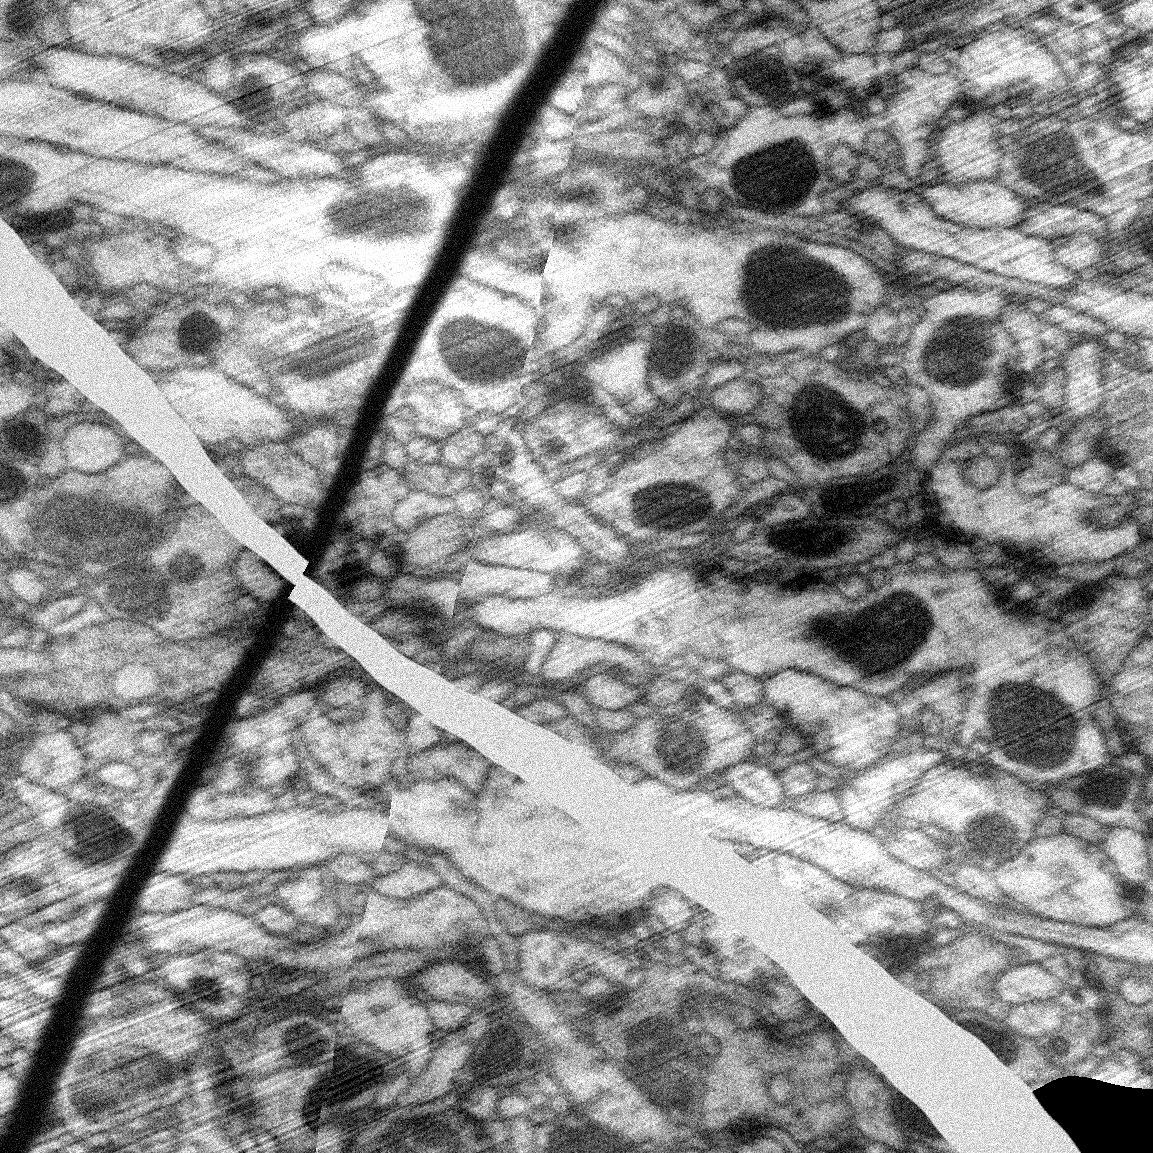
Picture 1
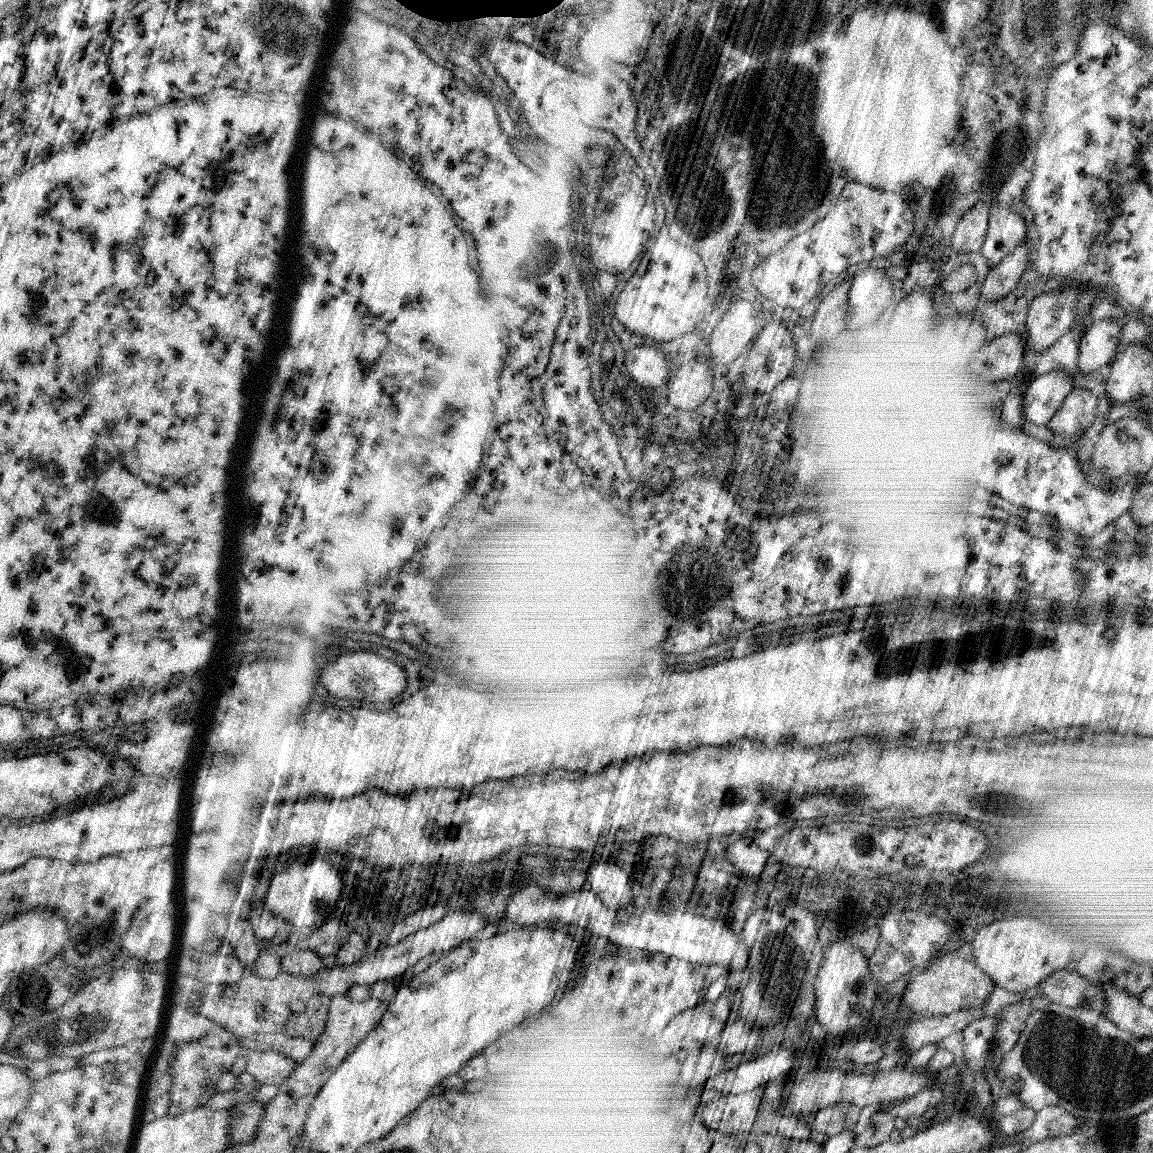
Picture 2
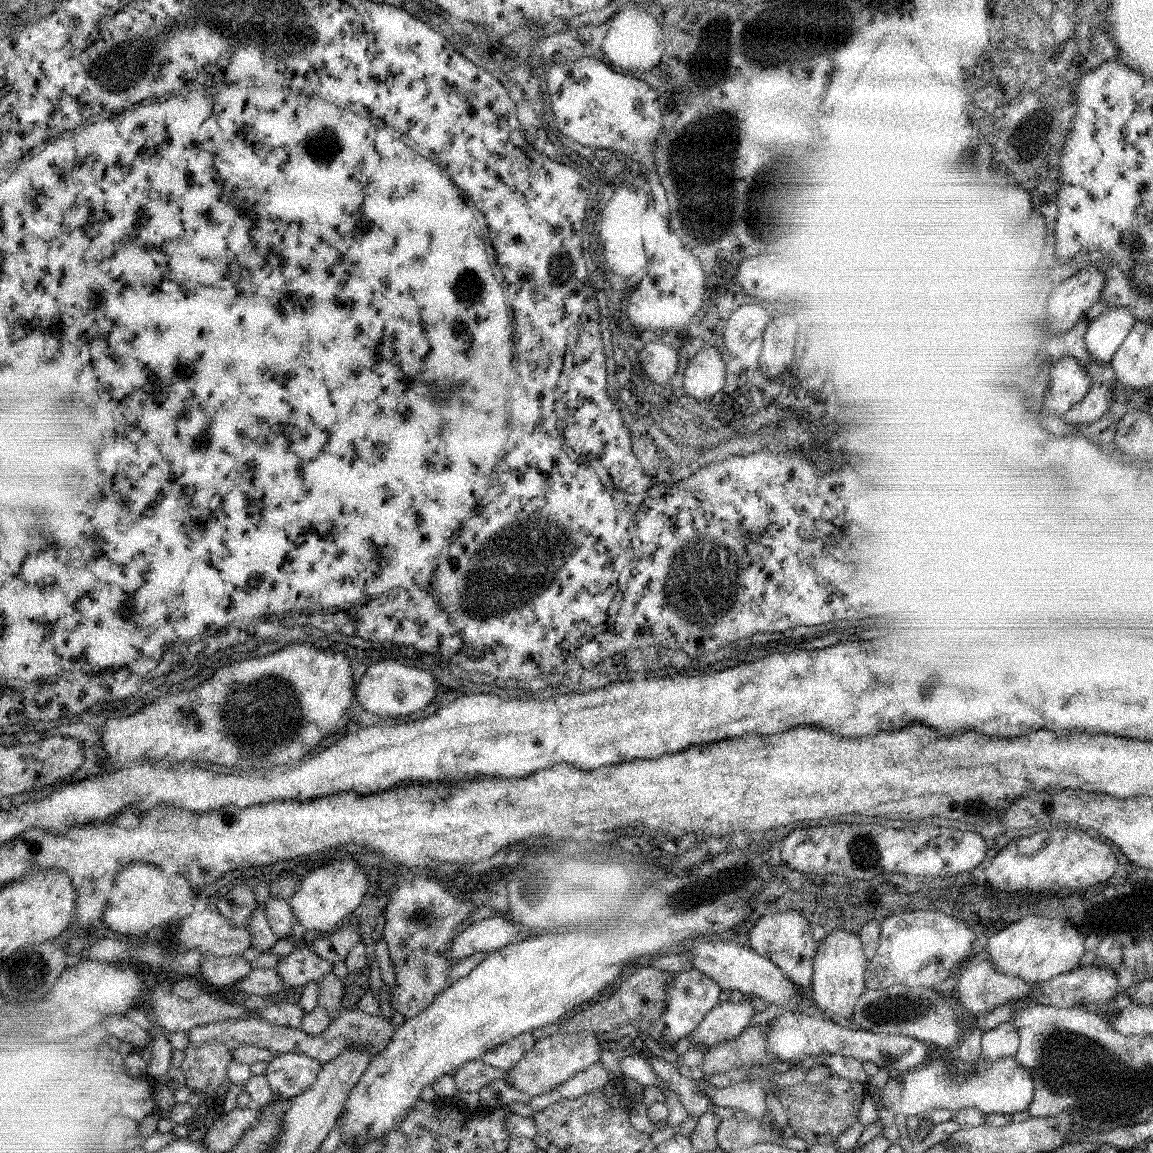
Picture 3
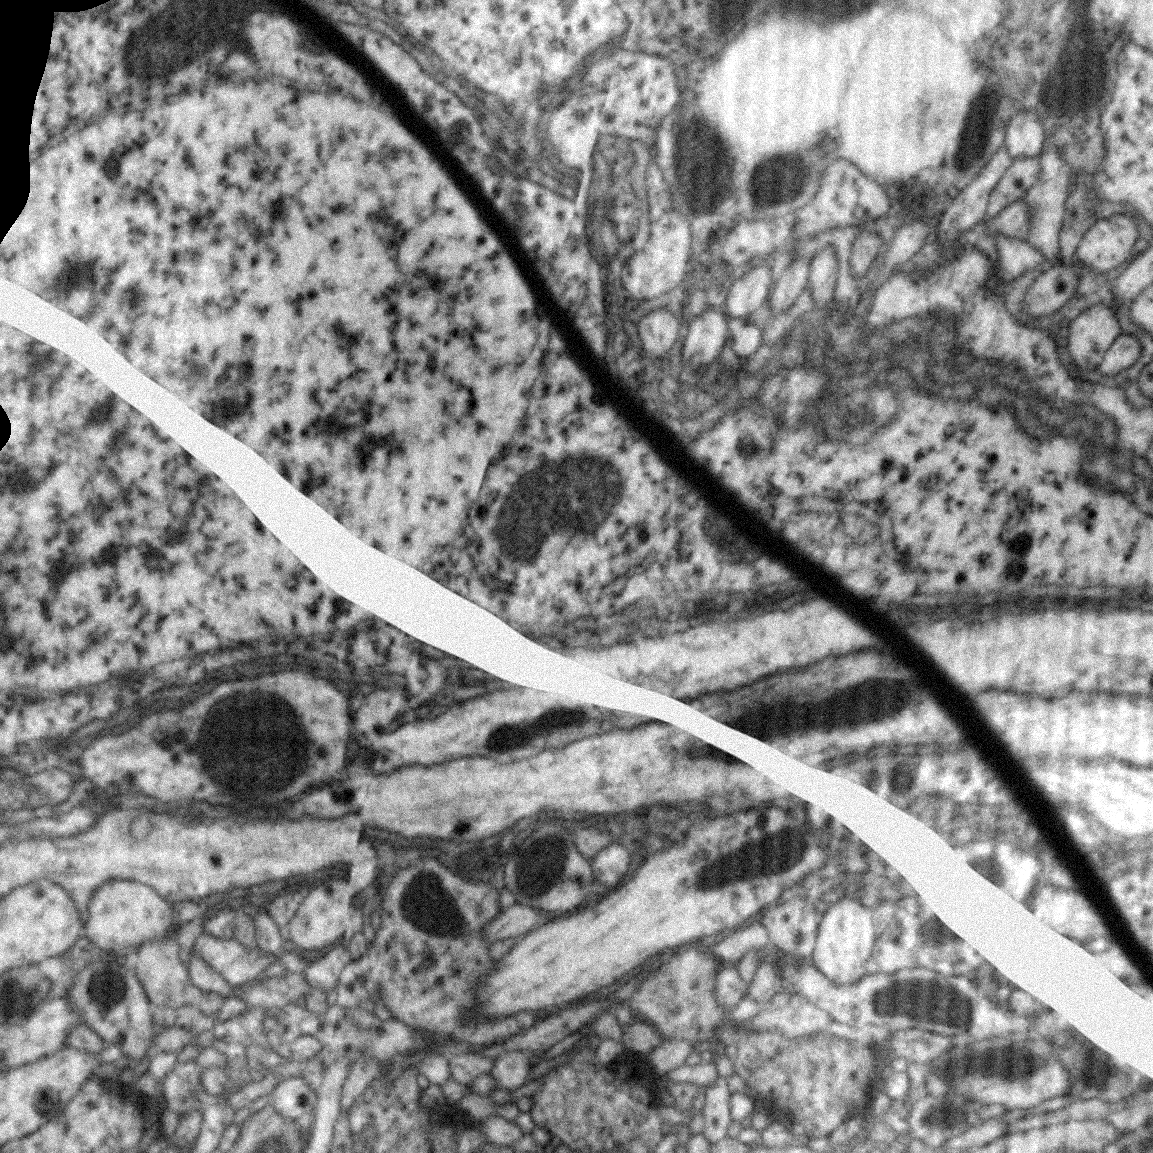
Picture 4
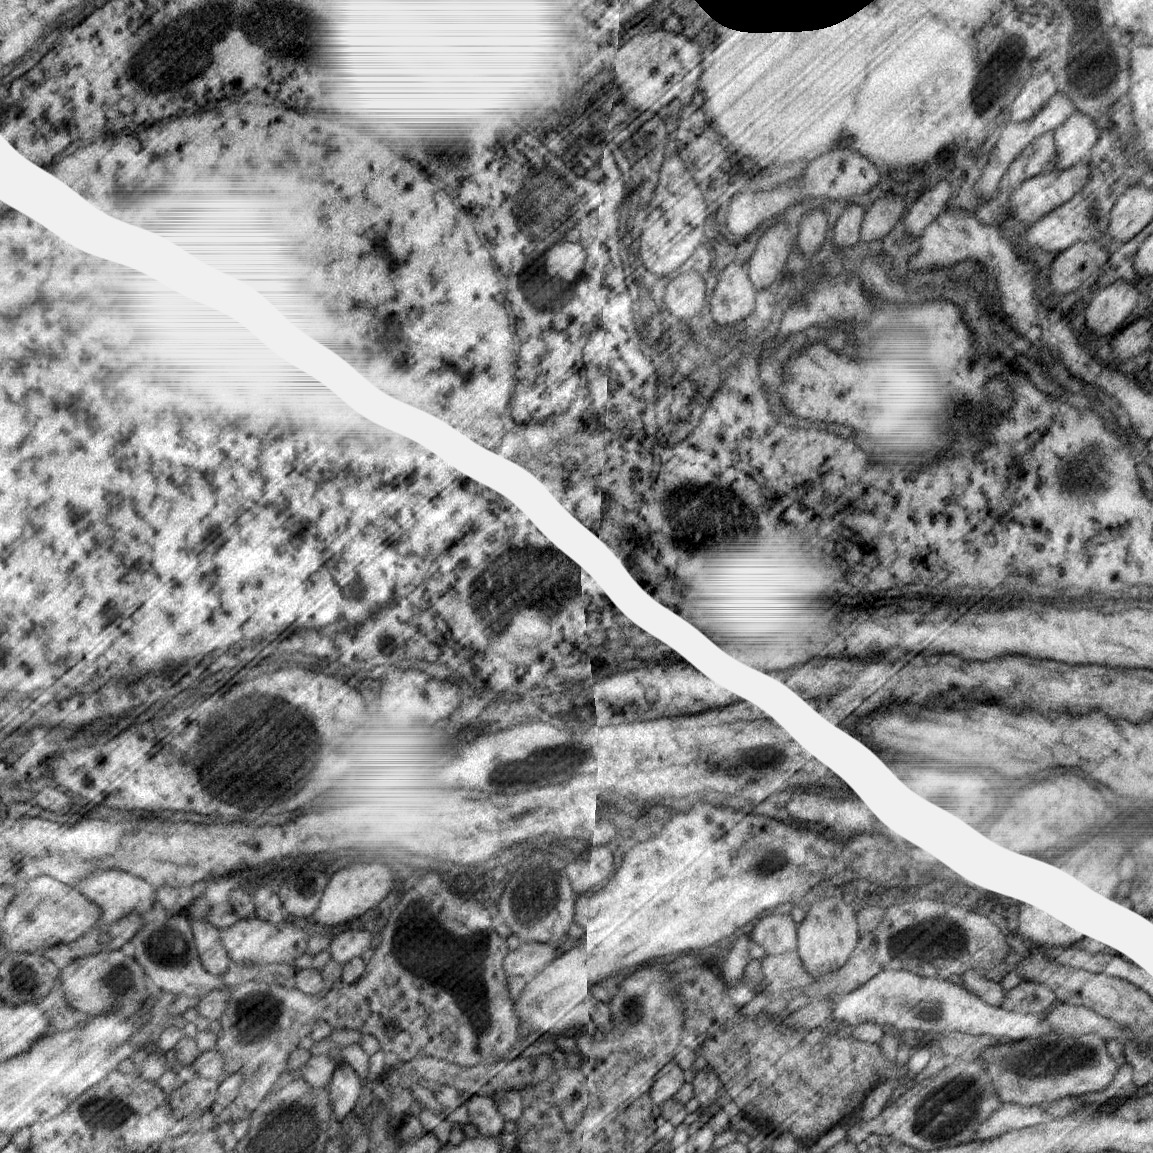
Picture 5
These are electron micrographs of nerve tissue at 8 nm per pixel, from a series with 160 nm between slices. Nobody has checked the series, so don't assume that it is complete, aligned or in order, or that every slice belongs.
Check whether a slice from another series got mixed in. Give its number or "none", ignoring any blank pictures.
1

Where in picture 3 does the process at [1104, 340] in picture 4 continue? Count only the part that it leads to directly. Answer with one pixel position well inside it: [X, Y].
[1067, 382]

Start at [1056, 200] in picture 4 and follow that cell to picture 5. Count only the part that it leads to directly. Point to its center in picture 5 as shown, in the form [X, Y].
[1075, 140]

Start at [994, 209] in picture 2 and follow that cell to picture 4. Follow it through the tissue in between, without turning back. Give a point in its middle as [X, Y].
[1025, 138]

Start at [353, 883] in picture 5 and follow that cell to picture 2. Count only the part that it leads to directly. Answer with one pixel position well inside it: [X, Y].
[302, 896]

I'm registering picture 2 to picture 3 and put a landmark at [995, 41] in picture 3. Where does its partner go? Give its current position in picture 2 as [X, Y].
[996, 31]

